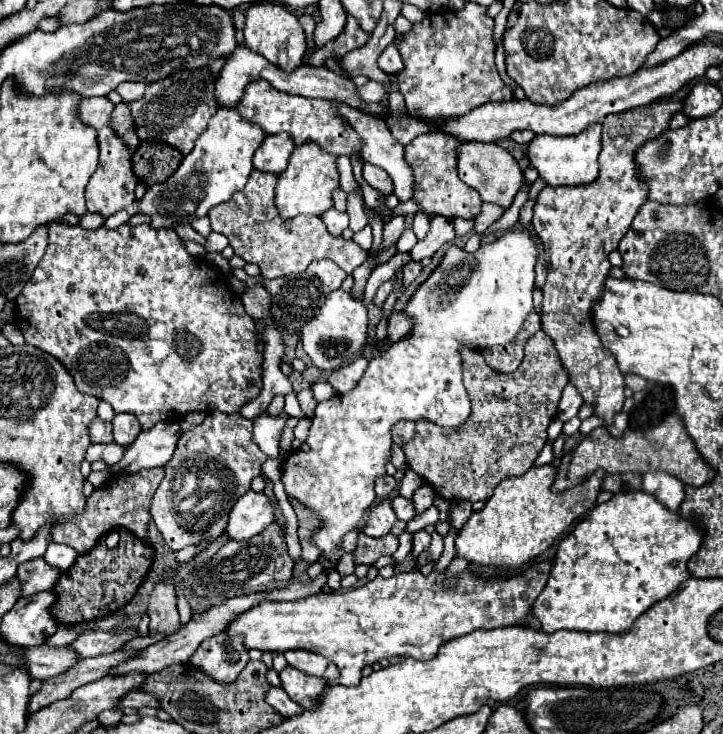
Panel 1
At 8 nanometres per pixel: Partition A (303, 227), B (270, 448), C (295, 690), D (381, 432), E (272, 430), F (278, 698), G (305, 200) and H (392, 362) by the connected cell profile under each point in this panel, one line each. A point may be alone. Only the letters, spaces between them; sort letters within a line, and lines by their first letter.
A
B E
C
D H
F
G

